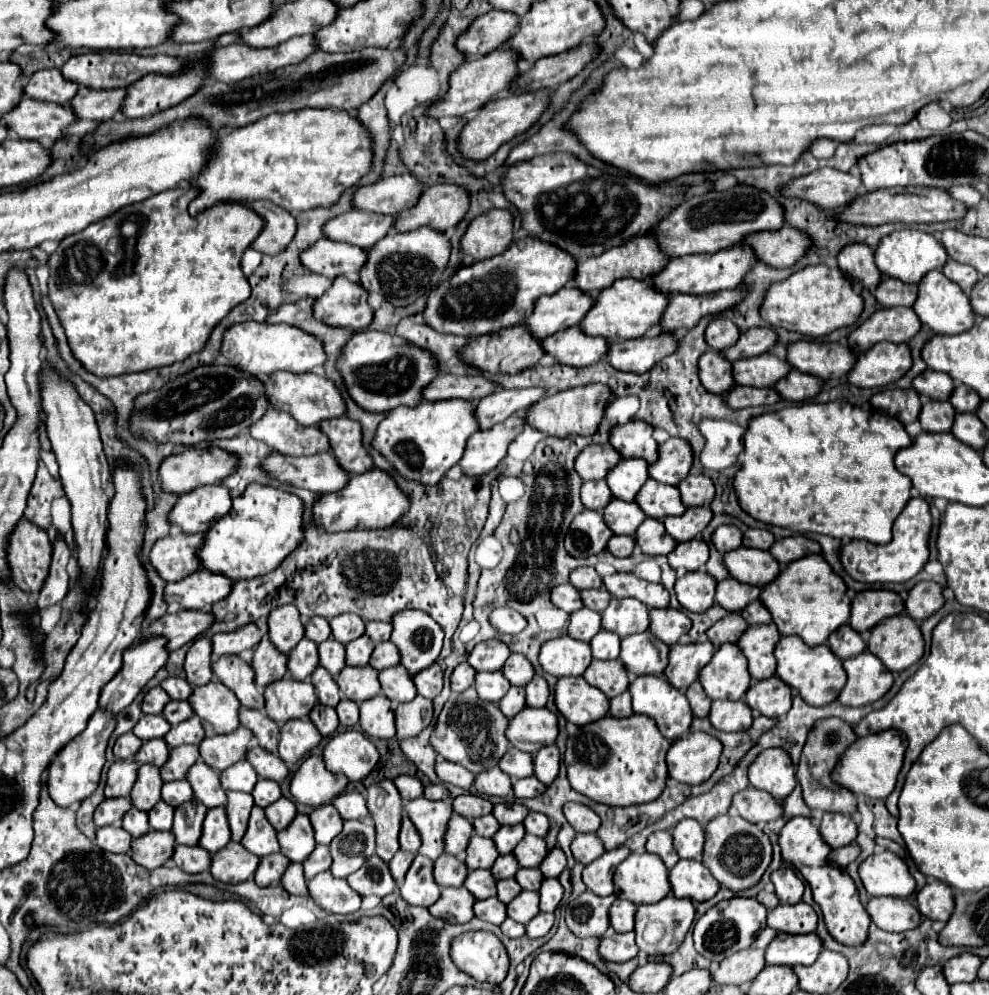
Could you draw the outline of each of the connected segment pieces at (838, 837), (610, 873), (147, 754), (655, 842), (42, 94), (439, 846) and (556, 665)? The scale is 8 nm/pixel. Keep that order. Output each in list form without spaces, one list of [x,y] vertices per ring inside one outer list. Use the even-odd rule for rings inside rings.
[[[824,813],[822,825],[820,825],[820,833],[826,839],[826,843],[830,843],[830,847],[838,849],[838,847],[850,845],[856,839],[858,827],[848,815]]]
[[[618,847],[614,851],[606,851],[602,857],[598,857],[594,863],[586,865],[582,879],[588,887],[588,891],[596,895],[610,895],[614,893],[614,869],[630,855],[628,847]]]
[[[150,739],[142,745],[142,751],[134,757],[136,763],[152,763],[156,767],[162,767],[170,757],[170,749],[164,739]]]
[[[656,831],[656,833],[652,833],[652,835],[648,837],[646,851],[660,855],[668,869],[672,869],[672,867],[680,861],[680,857],[678,857],[678,853],[676,853],[676,849],[674,849],[674,845],[672,845],[672,835],[670,835],[670,831]]]
[[[44,69],[36,71],[30,77],[28,85],[24,87],[24,93],[38,101],[70,103],[78,93],[78,83],[64,79],[58,69]]]
[[[418,797],[408,801],[404,809],[422,837],[422,845],[418,853],[436,861],[444,853],[444,833],[454,813],[452,803]]]
[[[568,635],[550,639],[540,649],[542,669],[554,677],[582,675],[590,661],[592,661],[590,645]]]

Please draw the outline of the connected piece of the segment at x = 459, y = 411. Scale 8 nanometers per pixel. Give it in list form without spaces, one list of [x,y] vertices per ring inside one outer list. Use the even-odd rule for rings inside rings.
[[[464,399],[424,401],[422,407],[396,407],[378,425],[372,445],[396,467],[406,479],[418,479],[426,485],[438,483],[446,471],[456,465],[466,449],[466,441],[476,433],[476,403]]]

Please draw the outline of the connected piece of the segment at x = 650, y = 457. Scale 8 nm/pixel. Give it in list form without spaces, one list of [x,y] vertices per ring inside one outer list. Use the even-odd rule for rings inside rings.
[[[638,419],[628,421],[624,425],[616,425],[610,431],[610,445],[620,451],[622,457],[642,457],[650,465],[658,459],[658,443],[652,437],[654,427],[650,423],[642,423]]]

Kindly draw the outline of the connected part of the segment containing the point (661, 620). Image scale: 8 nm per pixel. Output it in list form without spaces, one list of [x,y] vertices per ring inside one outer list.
[[[650,609],[650,631],[664,641],[666,645],[674,645],[684,633],[692,627],[690,617],[678,609]]]

